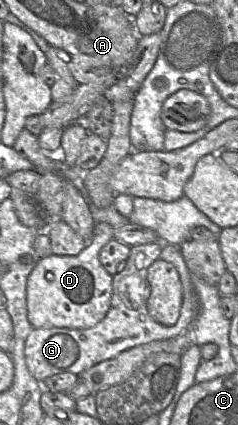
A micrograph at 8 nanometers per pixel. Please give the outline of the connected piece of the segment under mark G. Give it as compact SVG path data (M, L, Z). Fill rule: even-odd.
M156 241L156 242L152 242L152 243L148 243L148 244L136 245L136 246L131 247L130 254L129 254L129 257L128 257L125 265L121 268L121 270L116 275L113 276L111 306L110 306L106 316L96 326L89 328L89 329L68 329L68 328L57 328L57 327L44 327L44 328L33 328L32 329L32 331L30 332L30 334L26 340L24 352L25 352L25 361L26 361L27 368L29 370L30 374L37 381L44 382L47 378L49 378L53 375L60 374L60 373L74 373L76 375L81 375L84 371L88 370L89 368L91 368L91 367L93 367L101 362L113 359L114 357L116 357L120 353L122 353L126 350L129 350L133 347L147 344L147 343L150 343L153 341L160 341L160 340L169 339L169 338L178 336L178 335L183 333L183 330L175 330L175 325L164 326L162 324L159 324L149 315L149 312L147 309L147 298L150 295L150 287L147 284L147 270L148 270L148 267L155 260L157 260L160 257L160 254L161 254L162 248L163 248L163 244L168 244L168 243Z

